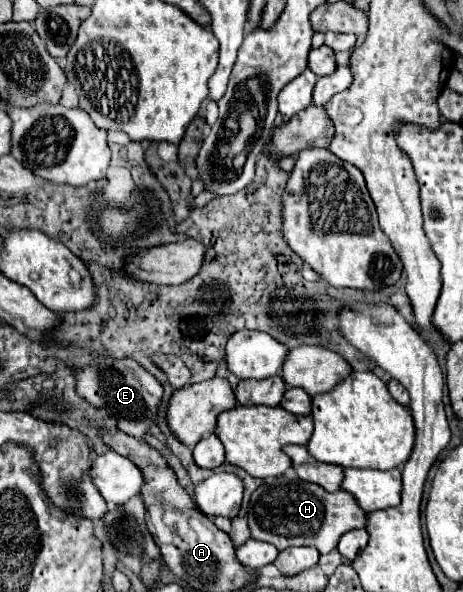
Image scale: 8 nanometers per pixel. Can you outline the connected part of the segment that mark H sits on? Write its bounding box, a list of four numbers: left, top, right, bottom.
[249,478,367,554]

